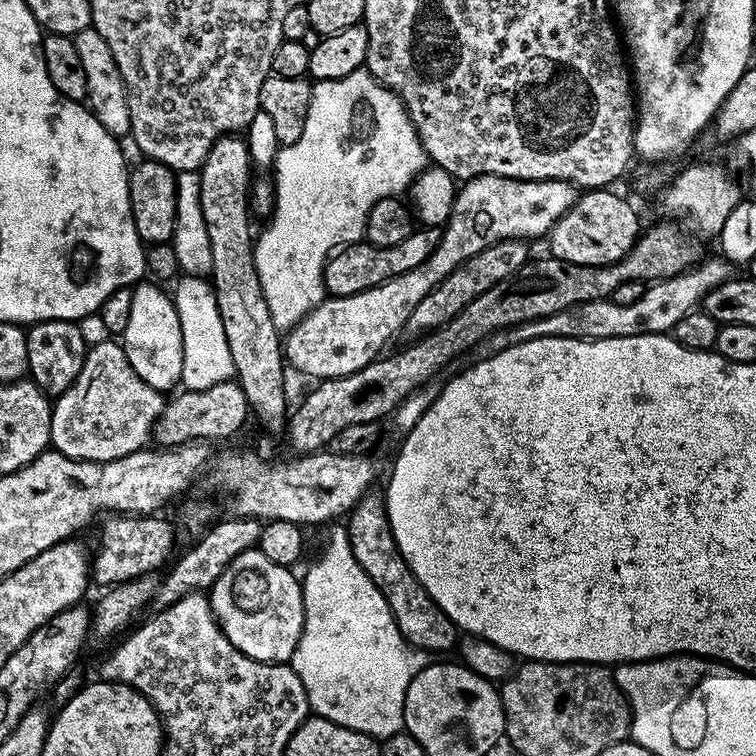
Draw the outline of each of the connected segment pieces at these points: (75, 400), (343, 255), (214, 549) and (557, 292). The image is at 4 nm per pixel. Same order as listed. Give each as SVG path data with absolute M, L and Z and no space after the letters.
M115 339L93 344L82 362L76 381L62 395L55 397L52 404L51 447L71 460L117 460L145 447L153 439L156 420L162 414L165 403L165 393L148 386L135 373L123 347Z
M425 227L422 231L412 231L410 238L406 238L406 242L398 242L398 246L374 246L367 242L357 242L331 253L324 264L325 293L328 296L358 294L362 290L377 288L398 274L406 274L406 270L414 270L414 266L422 266L422 262L426 262L426 258L430 258L438 246L441 229Z
M232 514L229 517L229 520L217 519L215 523L199 533L197 540L200 541L192 545L180 558L178 556L167 569L168 574L164 580L162 578L159 581L156 589L154 604L157 609L168 608L174 602L193 594L207 593L212 584L218 582L218 578L222 578L222 570L226 570L226 566L230 566L230 562L234 562L238 554L259 545L261 521L254 519L253 516Z
M664 223L668 224L656 224L649 232L647 229L636 245L613 264L601 264L595 268L589 264L575 264L555 258L533 259L523 264L514 275L507 276L502 282L490 286L490 290L478 294L478 298L474 298L474 302L450 318L450 322L431 329L425 335L428 336L425 340L393 356L377 358L349 376L319 381L315 385L317 388L297 408L295 405L294 411L287 417L286 437L289 446L296 454L311 454L327 449L334 434L346 430L346 426L376 424L383 416L391 417L399 404L414 390L423 384L433 383L437 379L436 375L447 364L454 363L467 348L468 351L476 349L483 340L490 338L490 334L501 328L513 328L516 324L530 322L534 318L558 314L558 310L566 310L578 302L607 300L614 294L614 290L618 290L618 286L622 286L622 282L665 280L684 272L693 264L699 264L702 259L699 246L680 240L679 230L672 225L675 223Z

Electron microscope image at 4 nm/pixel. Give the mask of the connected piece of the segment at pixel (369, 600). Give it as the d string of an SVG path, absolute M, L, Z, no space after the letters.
M332 526L328 530L328 545L324 553L302 576L304 629L290 666L298 674L306 690L309 709L315 715L373 738L387 738L404 728L406 690L416 675L428 667L430 656L402 638L402 630L398 630L394 614L386 598L382 598L382 590L370 582L366 570L362 570L354 558L347 527Z

